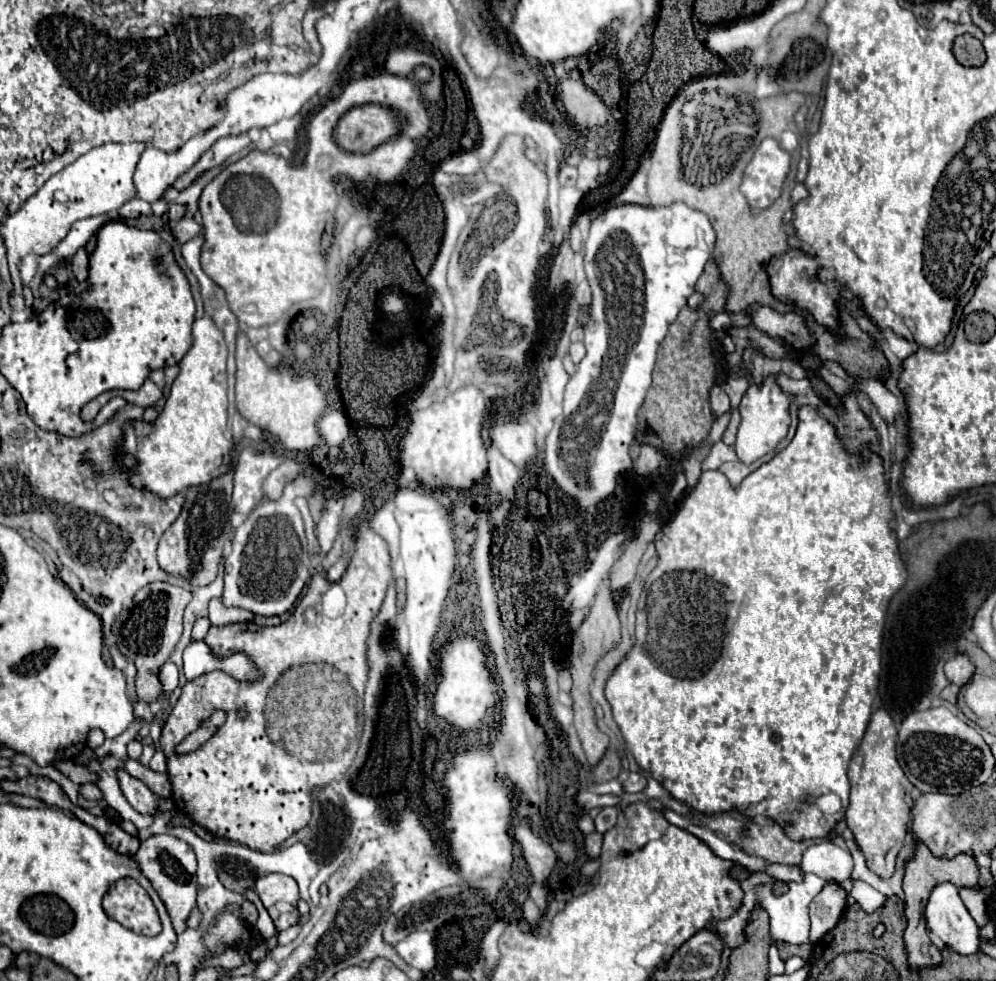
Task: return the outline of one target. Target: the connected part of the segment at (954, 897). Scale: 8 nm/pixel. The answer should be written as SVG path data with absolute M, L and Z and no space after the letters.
M940 883L932 889L924 915L930 931L954 951L962 955L980 951L978 927L952 883Z

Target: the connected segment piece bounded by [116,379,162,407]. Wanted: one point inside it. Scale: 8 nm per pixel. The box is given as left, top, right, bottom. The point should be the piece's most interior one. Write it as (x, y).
(148, 394)

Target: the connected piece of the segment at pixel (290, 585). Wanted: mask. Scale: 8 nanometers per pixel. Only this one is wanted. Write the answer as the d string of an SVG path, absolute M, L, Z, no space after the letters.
M278 499L278 501L264 501L260 503L248 519L236 529L234 539L232 539L232 553L224 559L224 593L222 593L222 603L226 607L242 607L252 611L254 615L282 615L292 609L296 599L300 597L310 573L310 557L308 551L304 549L298 527L300 527L300 511L294 507L290 499Z

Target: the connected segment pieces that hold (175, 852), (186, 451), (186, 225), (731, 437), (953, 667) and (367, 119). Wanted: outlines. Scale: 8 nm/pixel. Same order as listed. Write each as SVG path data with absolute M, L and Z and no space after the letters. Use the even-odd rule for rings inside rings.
M154 835L154 837L140 843L140 849L134 855L134 859L140 865L142 873L150 879L150 883L156 889L156 893L160 895L160 899L164 901L168 915L172 919L174 931L182 933L186 929L186 921L190 917L190 911L196 907L198 885L196 882L196 857L192 853L192 849L176 837ZM178 873L188 873L189 875L178 877Z
M208 315L194 321L192 335L194 343L180 361L180 373L172 383L162 413L154 423L134 421L126 425L122 441L124 451L138 459L138 475L132 477L132 483L150 489L162 499L172 497L190 485L208 483L230 469L226 457L232 453L234 441L226 435L228 347L224 335Z
M184 215L182 219L178 219L178 221L174 223L172 233L176 235L176 239L178 239L180 243L186 243L188 239L192 239L192 237L196 237L196 235L200 233L200 225L194 221L194 217Z
M734 411L734 413L732 413L732 419L730 419L730 425L728 425L728 429L726 429L726 433L722 435L722 441L724 441L726 445L730 445L730 446L734 445L736 441L738 423L740 423L740 413L738 413L738 411Z
M956 655L950 661L946 661L944 673L946 673L946 677L948 677L950 683L954 683L954 685L960 687L960 685L968 683L968 679L974 673L974 667L972 667L972 663L970 663L970 659L966 655Z
M360 105L350 109L336 125L336 143L350 153L370 153L376 145L400 133L400 117L384 105Z

